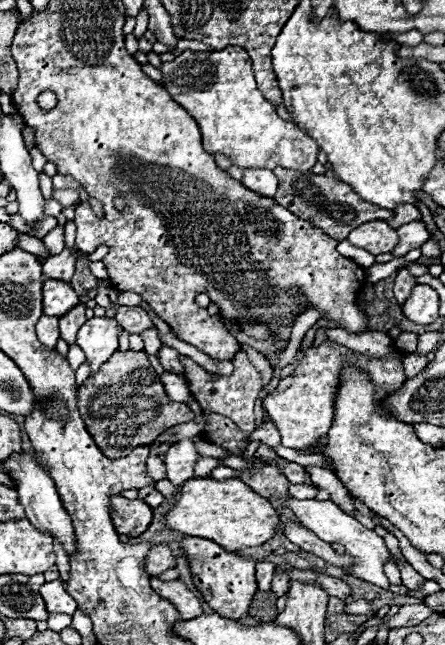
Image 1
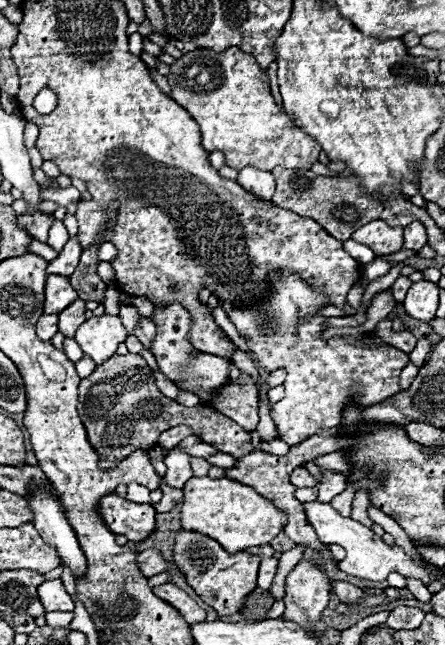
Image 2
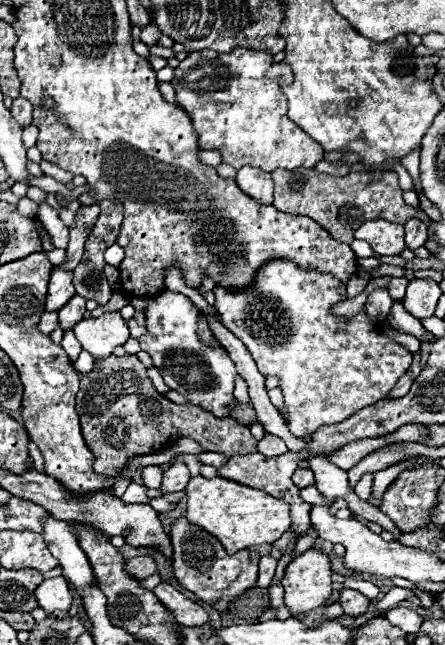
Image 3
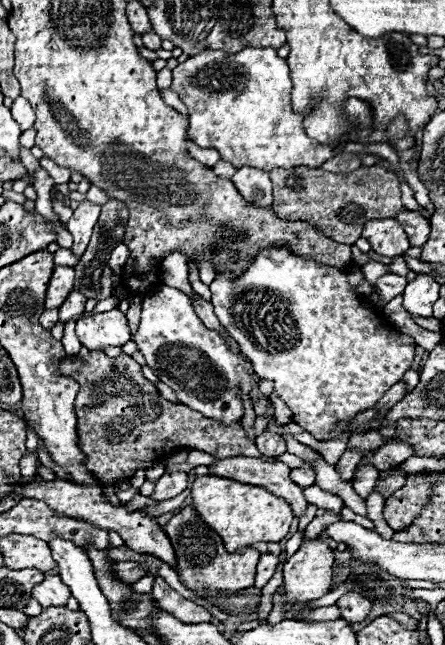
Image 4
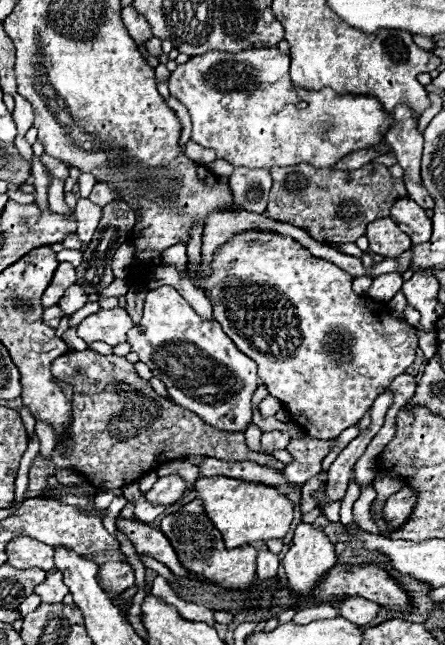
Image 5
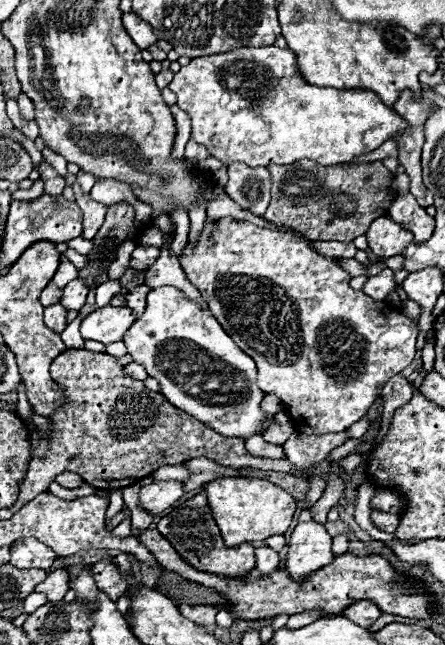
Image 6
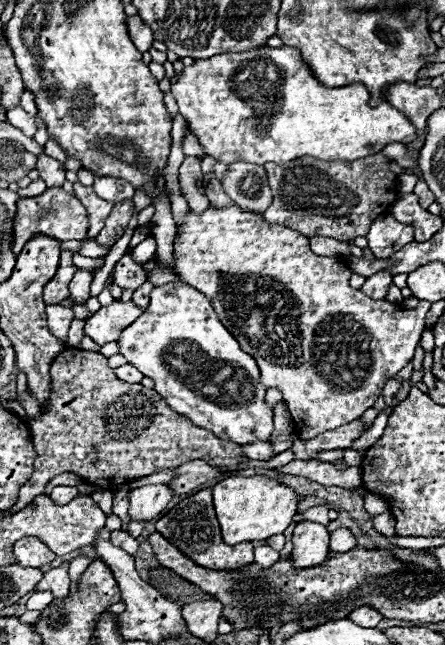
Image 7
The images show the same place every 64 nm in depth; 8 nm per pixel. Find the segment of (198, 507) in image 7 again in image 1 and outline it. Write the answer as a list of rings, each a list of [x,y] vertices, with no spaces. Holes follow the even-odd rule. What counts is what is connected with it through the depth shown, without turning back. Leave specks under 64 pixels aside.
[[[184,536],[180,548],[190,564],[192,582],[198,588],[198,592],[202,594],[204,602],[208,602],[210,608],[224,618],[246,616],[250,600],[252,600],[254,592],[258,590],[256,578],[254,578],[256,560],[246,558],[246,556],[238,556],[238,554],[230,554],[224,548],[220,548],[216,542],[204,540],[198,536]]]

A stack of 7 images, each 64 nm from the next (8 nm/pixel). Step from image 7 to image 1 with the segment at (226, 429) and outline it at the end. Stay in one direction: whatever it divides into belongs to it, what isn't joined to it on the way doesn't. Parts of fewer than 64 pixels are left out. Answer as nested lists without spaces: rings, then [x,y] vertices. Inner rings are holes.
[[[162,344],[158,358],[160,358],[160,364],[164,366],[164,370],[166,370],[168,374],[184,376],[186,368],[184,368],[184,364],[182,364],[182,360],[180,360],[180,352],[178,352],[178,350],[174,350],[174,348]]]

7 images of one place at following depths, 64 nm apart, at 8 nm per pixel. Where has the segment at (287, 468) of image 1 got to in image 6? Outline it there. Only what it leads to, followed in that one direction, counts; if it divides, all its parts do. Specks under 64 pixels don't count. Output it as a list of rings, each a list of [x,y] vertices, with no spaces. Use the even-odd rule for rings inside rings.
[[[348,430],[332,432],[324,436],[304,436],[294,432],[286,442],[284,448],[286,457],[294,468],[310,468],[324,460],[334,448],[342,446],[348,440]]]

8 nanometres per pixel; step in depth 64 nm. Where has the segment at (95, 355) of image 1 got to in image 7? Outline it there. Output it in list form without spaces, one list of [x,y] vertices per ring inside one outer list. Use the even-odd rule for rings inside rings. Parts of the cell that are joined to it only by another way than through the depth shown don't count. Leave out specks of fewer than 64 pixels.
[[[114,300],[108,306],[102,306],[92,318],[86,320],[86,336],[90,336],[96,344],[108,344],[118,340],[120,332],[132,324],[142,310],[132,302],[120,302]]]

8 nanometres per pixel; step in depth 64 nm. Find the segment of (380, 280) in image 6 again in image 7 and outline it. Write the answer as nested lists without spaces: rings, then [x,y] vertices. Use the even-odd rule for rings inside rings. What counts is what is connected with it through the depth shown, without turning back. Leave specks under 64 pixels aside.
[[[378,272],[366,278],[360,292],[364,292],[368,298],[384,298],[390,284],[392,284],[392,276],[388,272]]]

